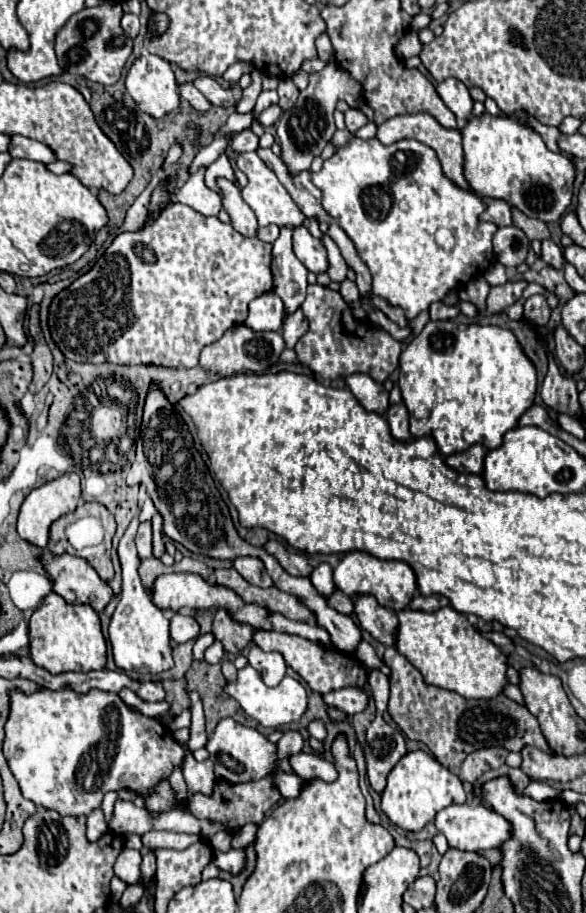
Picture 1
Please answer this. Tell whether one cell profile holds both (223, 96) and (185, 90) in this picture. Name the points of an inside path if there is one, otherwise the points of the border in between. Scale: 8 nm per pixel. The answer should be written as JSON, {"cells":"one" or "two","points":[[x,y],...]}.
{"cells":"two","points":[[193,83],[206,96],[206,99],[210,101],[211,105]]}

